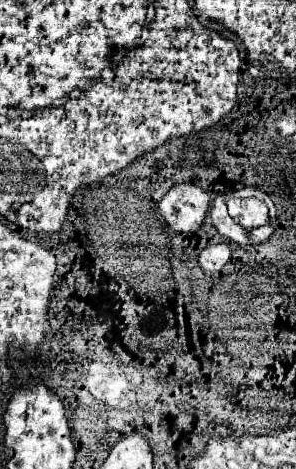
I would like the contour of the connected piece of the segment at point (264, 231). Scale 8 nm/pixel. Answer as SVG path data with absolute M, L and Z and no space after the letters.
M250 188L250 194L246 194L246 190L238 190L234 192L234 196L238 198L246 198L246 196L254 196L254 198L262 198L262 202L266 202L266 206L270 208L270 222L266 226L260 226L260 228L252 228L252 230L246 230L242 228L238 222L234 222L230 216L228 216L228 210L226 210L226 196L219 195L214 202L212 202L212 210L210 210L210 216L212 216L212 222L218 230L220 236L228 238L228 240L234 240L238 244L260 244L264 240L268 240L276 226L278 226L278 216L276 216L276 206L272 202L272 198L258 190L258 188Z

